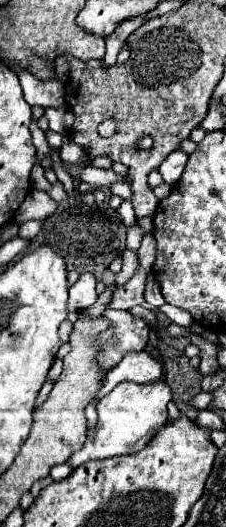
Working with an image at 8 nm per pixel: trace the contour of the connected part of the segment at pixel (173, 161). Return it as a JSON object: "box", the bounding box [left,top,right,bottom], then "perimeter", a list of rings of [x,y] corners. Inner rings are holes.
{"box":[159,149,189,185],"perimeter":[[[177,149],[177,151],[169,153],[167,159],[159,165],[159,173],[161,173],[163,181],[169,183],[169,185],[177,183],[181,179],[181,175],[183,175],[183,169],[187,165],[187,159],[189,159],[189,155],[185,151],[179,151]]]}

